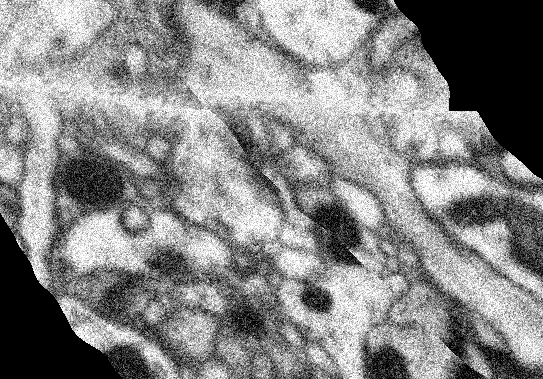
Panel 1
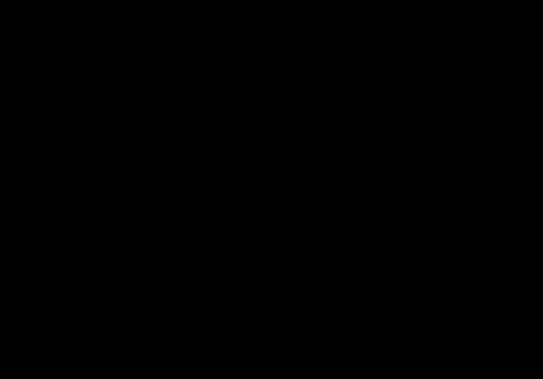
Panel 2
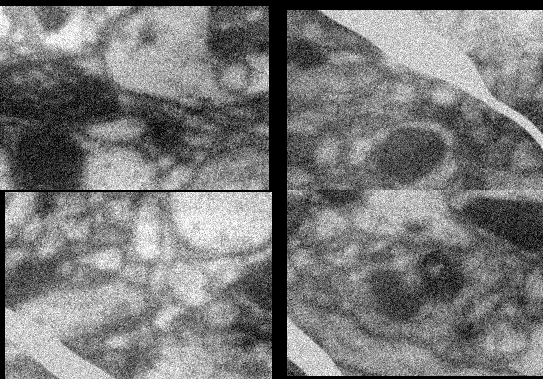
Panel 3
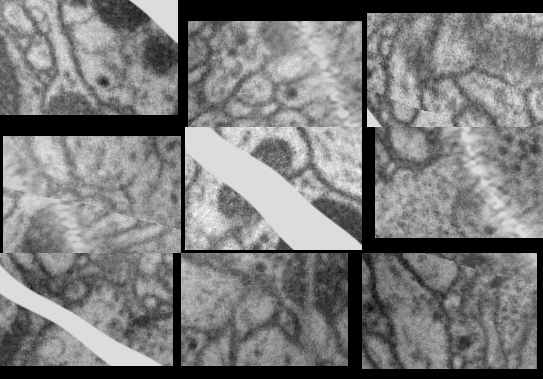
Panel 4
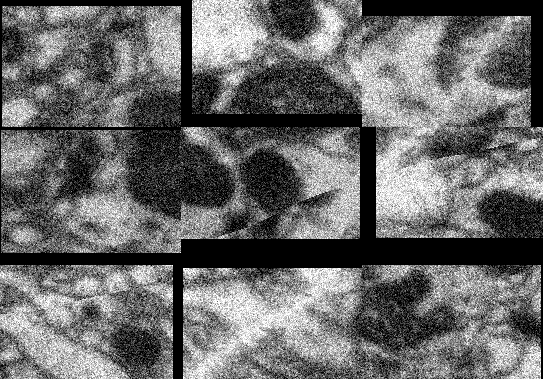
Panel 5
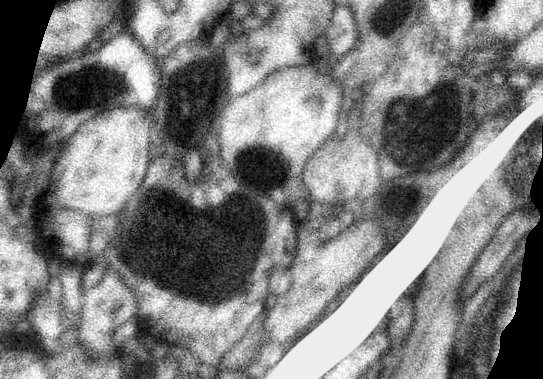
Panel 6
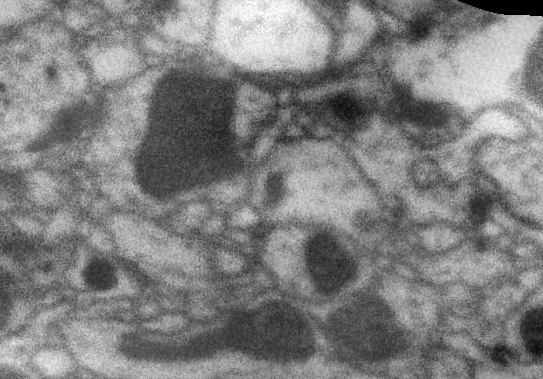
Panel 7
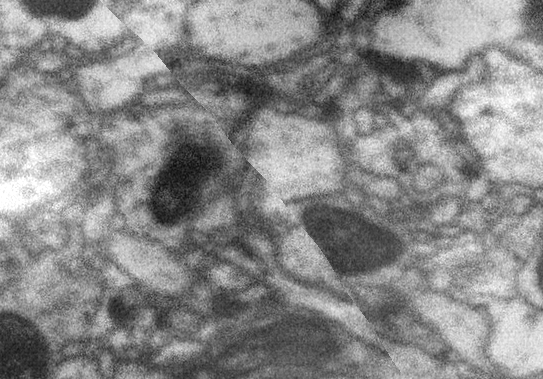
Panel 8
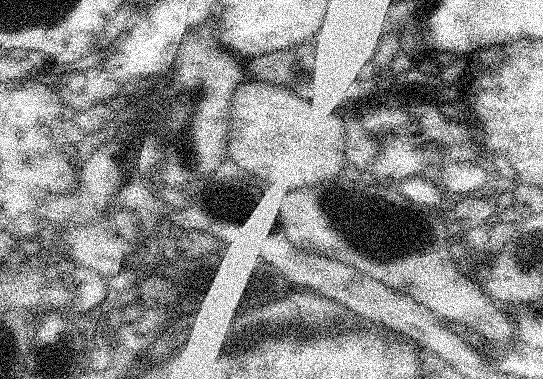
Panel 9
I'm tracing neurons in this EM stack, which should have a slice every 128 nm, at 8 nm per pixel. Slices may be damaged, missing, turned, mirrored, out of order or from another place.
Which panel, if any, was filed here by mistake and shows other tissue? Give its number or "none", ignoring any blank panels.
4

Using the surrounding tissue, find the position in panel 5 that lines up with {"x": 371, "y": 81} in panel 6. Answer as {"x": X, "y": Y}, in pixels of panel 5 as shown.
{"x": 442, "y": 225}

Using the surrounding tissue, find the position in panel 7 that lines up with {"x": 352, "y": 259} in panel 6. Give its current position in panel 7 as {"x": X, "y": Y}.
{"x": 213, "y": 296}

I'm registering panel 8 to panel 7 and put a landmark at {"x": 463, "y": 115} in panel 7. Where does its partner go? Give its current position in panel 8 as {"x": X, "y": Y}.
{"x": 441, "y": 77}

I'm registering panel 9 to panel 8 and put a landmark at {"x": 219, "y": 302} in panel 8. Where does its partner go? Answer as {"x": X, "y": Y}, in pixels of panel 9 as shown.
{"x": 202, "y": 270}

